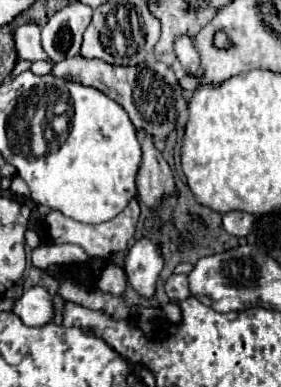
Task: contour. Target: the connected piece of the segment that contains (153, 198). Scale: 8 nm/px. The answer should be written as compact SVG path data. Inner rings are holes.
M137 130L137 140L141 144L143 156L137 172L137 194L143 204L149 208L159 206L163 194L177 194L173 174L169 164L163 160L163 154L153 146L153 138Z

